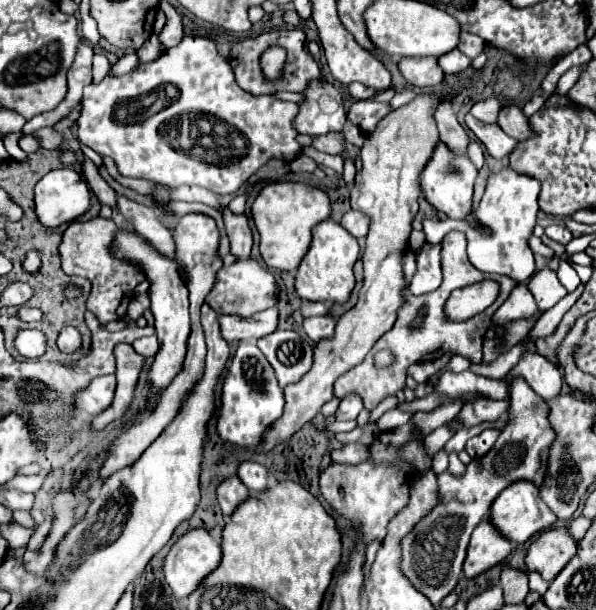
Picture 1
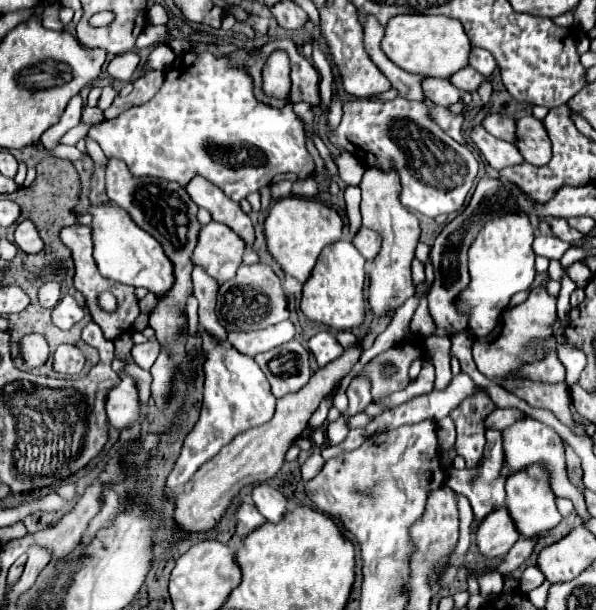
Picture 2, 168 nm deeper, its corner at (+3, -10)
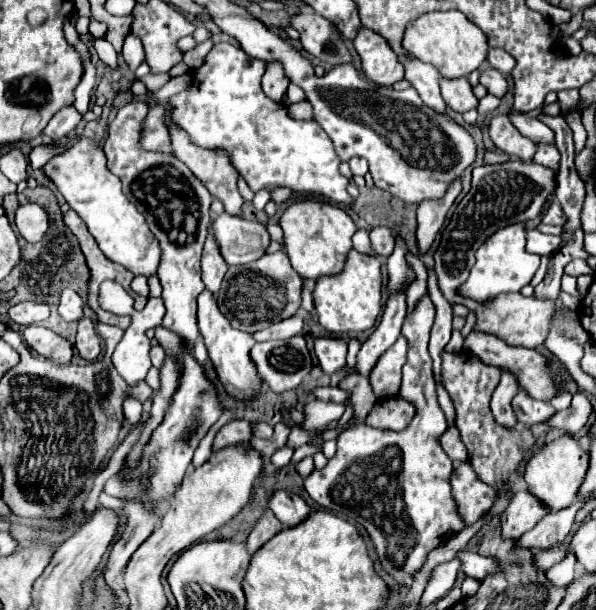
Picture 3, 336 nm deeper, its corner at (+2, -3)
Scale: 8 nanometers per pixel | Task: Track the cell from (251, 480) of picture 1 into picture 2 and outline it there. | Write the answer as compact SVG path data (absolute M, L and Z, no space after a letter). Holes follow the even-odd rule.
M267 483L257 485L253 489L253 495L251 497L253 497L259 513L267 521L271 521L271 523L279 523L283 519L283 515L287 513L287 499L277 489L273 489Z

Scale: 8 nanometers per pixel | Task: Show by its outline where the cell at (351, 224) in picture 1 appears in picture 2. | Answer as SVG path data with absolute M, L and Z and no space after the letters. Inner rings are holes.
M361 227L361 231L353 237L353 245L359 249L359 253L367 261L373 261L375 255L379 255L379 251L381 251L381 235L371 229Z

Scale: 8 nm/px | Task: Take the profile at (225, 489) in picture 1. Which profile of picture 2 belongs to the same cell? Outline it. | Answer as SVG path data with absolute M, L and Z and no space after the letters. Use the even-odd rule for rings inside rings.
M243 503L239 509L237 509L237 535L241 539L245 539L245 535L253 533L257 527L261 527L267 519L257 511L255 505L251 503Z

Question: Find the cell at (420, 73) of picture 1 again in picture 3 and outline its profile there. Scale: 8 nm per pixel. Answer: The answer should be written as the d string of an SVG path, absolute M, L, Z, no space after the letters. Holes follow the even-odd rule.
M440 78L440 90L444 102L456 112L466 112L478 106L478 98L472 94L472 88L466 78L454 78L454 80Z

